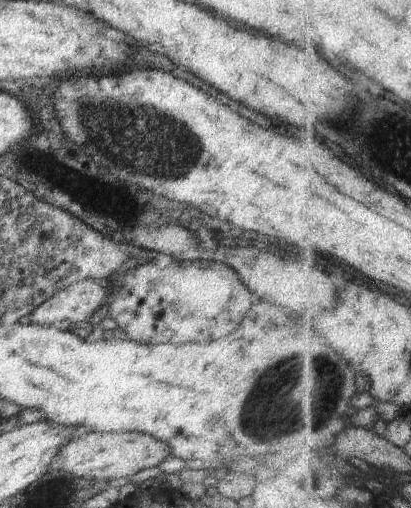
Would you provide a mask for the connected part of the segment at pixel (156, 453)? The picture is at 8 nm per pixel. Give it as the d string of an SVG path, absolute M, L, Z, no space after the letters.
M79 427L73 432L69 444L59 450L63 460L63 472L70 472L75 478L89 478L89 480L110 481L114 478L132 476L141 470L159 466L171 460L169 446L161 444L161 440L137 432L105 432L97 434L91 430Z

